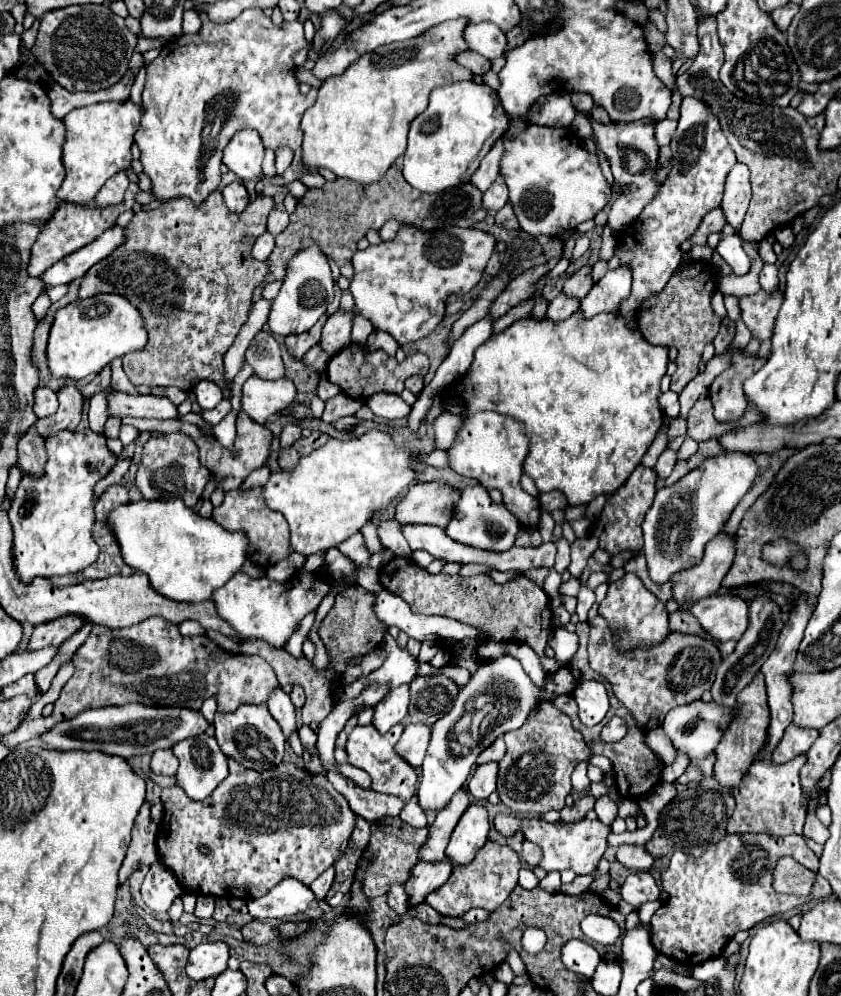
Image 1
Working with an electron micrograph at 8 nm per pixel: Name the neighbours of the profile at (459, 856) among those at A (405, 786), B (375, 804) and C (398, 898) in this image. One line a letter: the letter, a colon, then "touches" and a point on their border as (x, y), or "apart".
A: apart
B: apart
C: apart

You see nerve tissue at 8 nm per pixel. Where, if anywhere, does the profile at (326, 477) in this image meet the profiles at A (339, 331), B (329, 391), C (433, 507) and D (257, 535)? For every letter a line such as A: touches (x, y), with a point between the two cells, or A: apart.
A: apart
B: apart
C: touches (406, 489)
D: touches (281, 514)

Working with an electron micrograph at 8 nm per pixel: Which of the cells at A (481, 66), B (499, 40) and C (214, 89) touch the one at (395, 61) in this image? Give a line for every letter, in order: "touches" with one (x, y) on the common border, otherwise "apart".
A: touches (462, 64)
B: touches (464, 37)
C: touches (302, 118)

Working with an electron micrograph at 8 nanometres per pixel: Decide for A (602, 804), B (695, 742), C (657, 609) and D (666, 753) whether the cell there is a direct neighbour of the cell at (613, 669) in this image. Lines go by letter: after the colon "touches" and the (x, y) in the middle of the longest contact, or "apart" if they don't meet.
A: apart
B: touches (675, 707)
C: touches (632, 650)
D: touches (653, 727)

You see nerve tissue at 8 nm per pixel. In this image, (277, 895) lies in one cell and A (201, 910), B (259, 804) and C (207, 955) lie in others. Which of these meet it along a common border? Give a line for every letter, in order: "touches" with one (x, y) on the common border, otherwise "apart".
A: apart
B: touches (279, 882)
C: apart

